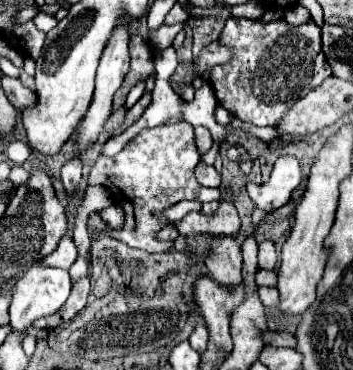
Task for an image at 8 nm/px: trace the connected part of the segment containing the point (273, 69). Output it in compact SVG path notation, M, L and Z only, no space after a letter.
M230 17L218 41L232 49L232 57L226 65L218 65L210 73L214 95L230 115L258 127L276 127L280 117L284 117L300 97L332 75L322 53L320 27L312 21L294 27L284 19L260 23Z

